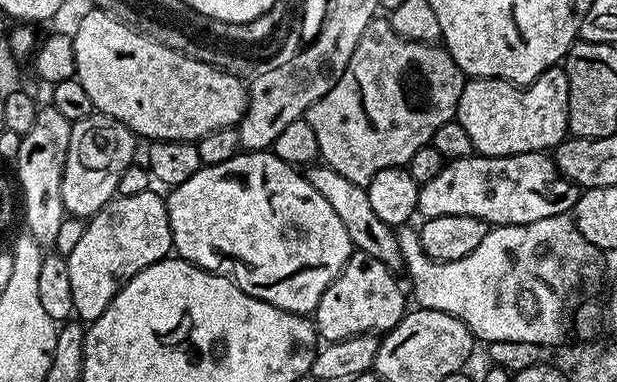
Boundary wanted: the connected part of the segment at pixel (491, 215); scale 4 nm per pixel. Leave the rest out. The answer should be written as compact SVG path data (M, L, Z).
M531 151L517 155L473 153L466 159L445 162L442 173L438 173L434 181L423 183L416 210L424 219L461 215L462 217L478 217L489 225L509 227L542 221L546 217L555 215L568 215L579 201L580 192L581 188L571 183L566 176L561 175L560 170L556 168L553 156L543 151Z

